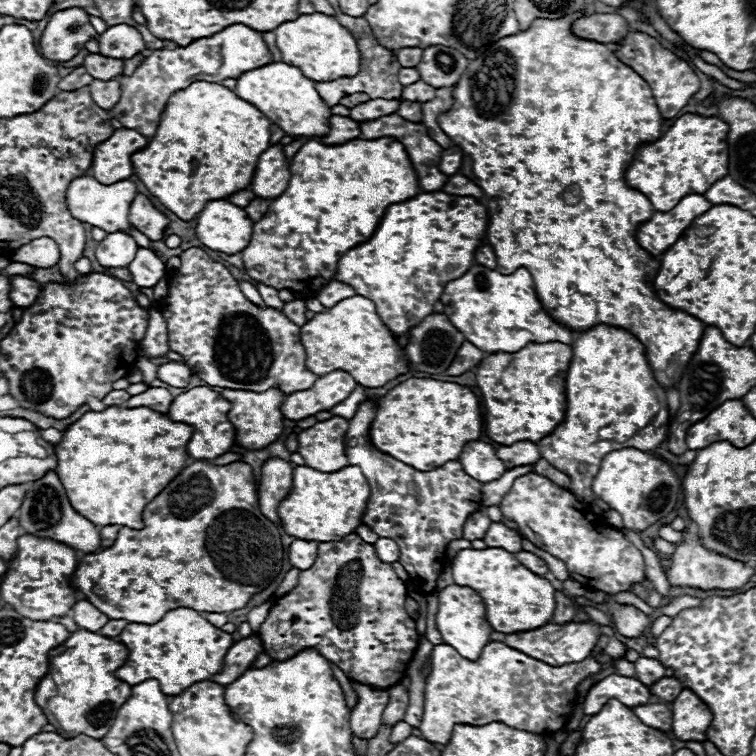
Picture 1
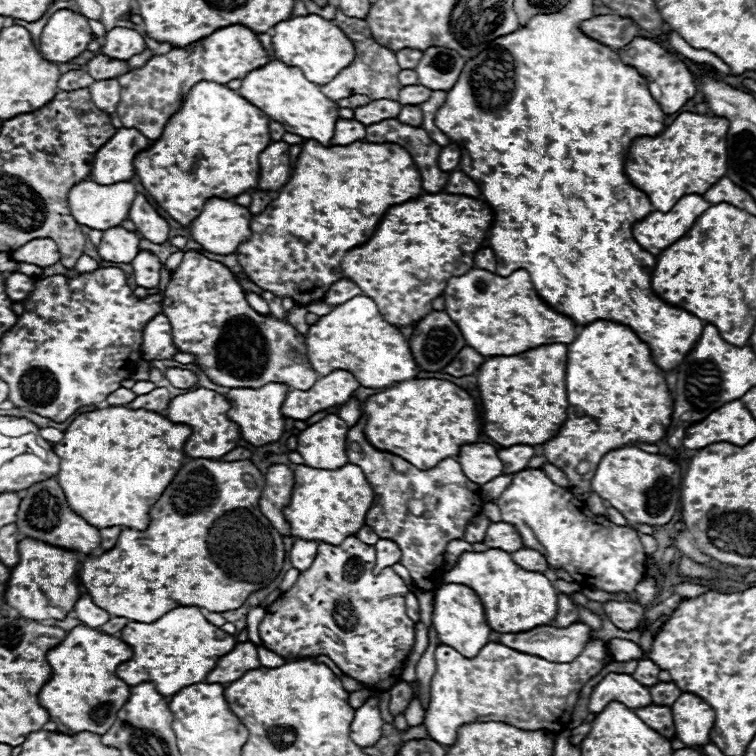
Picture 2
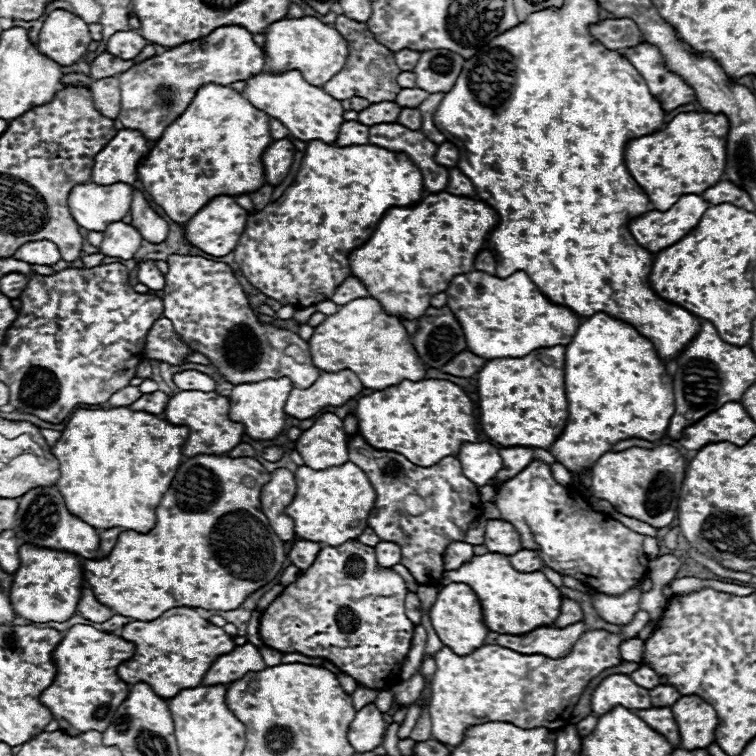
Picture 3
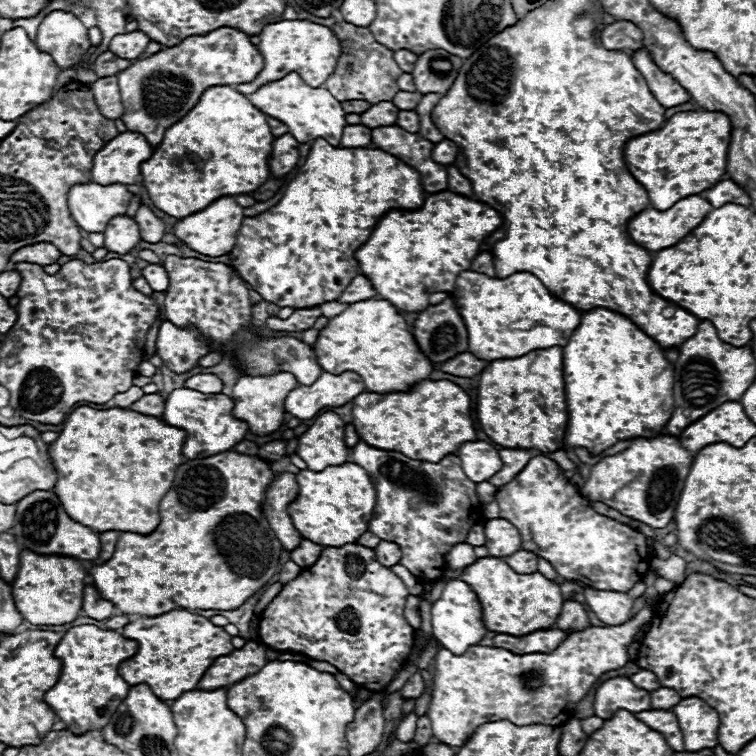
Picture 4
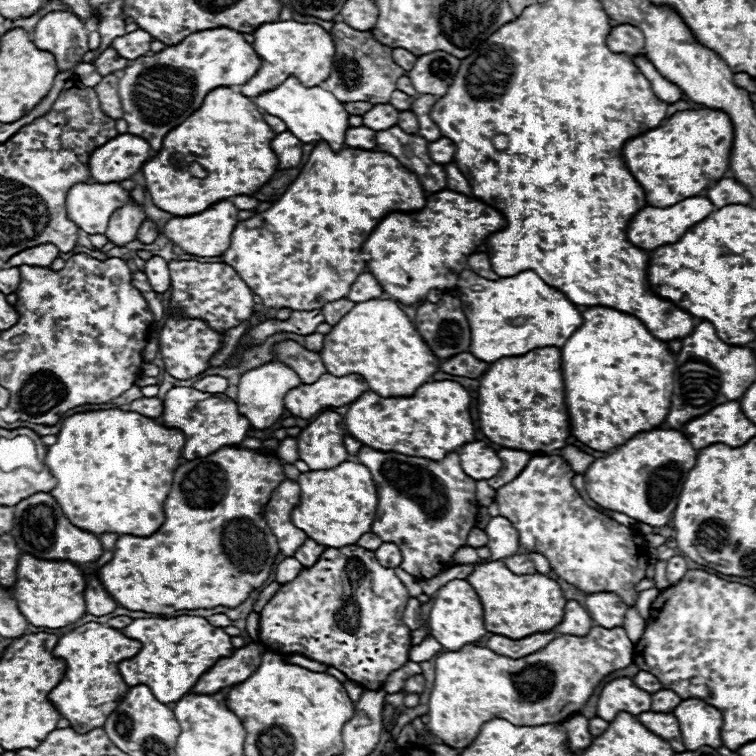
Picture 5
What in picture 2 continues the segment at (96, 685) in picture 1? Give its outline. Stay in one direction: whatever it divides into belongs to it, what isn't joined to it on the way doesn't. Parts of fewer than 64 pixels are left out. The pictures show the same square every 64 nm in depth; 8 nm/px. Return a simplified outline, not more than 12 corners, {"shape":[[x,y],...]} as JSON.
{"shape":[[76,626],[38,704],[62,734],[104,734],[130,696],[122,640]]}

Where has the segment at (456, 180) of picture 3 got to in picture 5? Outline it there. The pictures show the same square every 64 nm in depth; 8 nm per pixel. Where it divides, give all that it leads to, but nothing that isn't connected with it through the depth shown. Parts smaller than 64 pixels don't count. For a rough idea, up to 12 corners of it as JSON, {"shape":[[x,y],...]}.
{"shape":[[454,162],[446,164],[448,190],[472,196],[466,176]]}

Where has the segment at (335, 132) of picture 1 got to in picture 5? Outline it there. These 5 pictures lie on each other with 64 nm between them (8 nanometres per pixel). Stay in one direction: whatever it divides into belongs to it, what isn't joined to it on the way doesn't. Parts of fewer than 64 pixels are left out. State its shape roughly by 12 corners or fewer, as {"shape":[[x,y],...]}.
{"shape":[[366,126],[348,128],[344,144],[374,150],[374,130]]}

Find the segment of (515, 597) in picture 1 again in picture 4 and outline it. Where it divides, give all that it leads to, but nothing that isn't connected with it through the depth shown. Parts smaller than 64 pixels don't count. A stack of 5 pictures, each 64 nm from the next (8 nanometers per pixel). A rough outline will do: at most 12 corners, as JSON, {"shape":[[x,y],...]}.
{"shape":[[504,558],[462,570],[484,626],[526,636],[552,628],[564,596],[540,572]]}

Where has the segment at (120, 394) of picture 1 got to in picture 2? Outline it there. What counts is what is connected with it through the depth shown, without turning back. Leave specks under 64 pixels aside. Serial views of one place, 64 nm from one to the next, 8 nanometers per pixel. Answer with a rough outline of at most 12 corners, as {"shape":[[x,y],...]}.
{"shape":[[118,388],[106,398],[110,406],[124,406],[136,398],[132,390]]}

